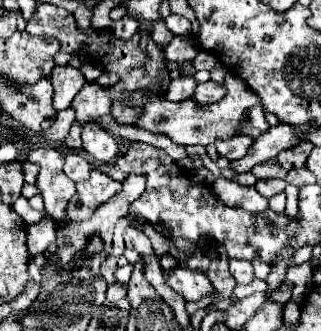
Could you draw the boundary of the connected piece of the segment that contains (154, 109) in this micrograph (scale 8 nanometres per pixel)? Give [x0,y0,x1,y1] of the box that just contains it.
[133,74,263,146]

